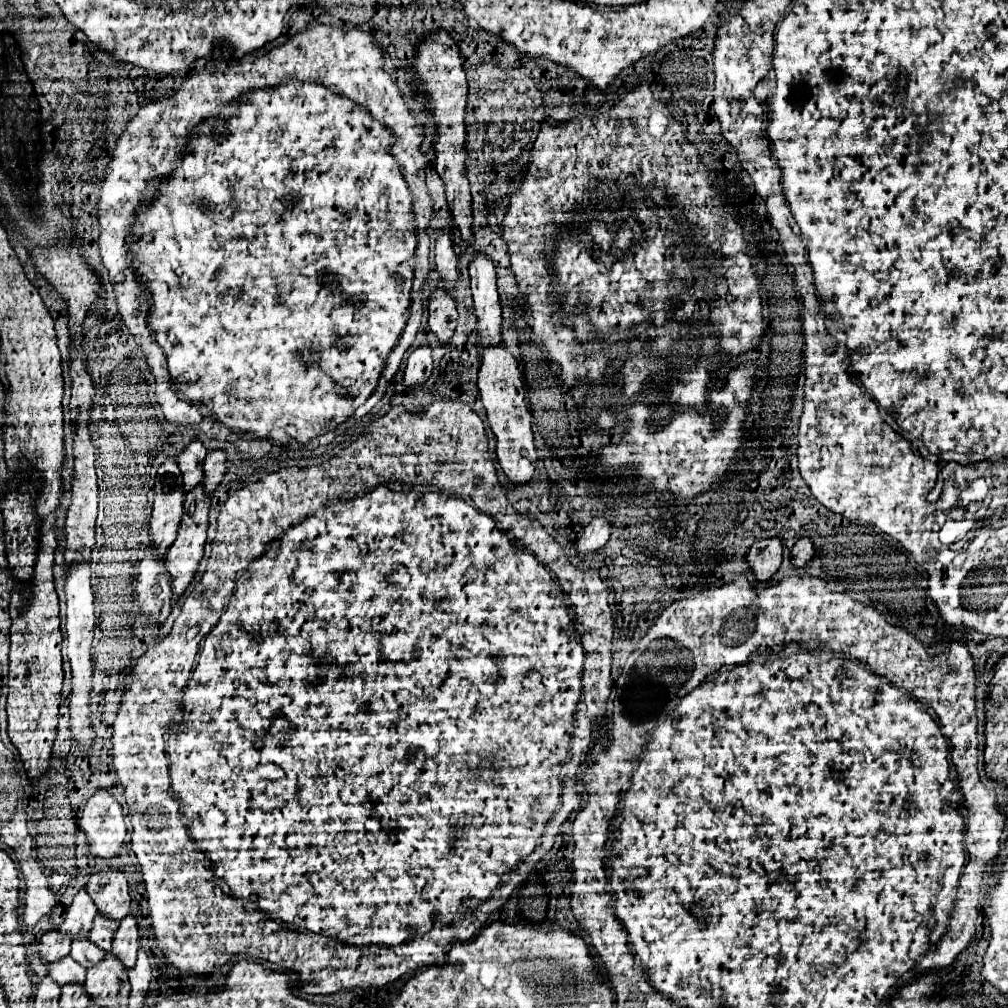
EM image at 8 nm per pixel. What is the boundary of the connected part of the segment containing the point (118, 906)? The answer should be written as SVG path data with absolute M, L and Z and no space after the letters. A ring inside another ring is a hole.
M108 869L94 873L86 885L86 891L98 907L100 915L114 921L120 921L128 915L132 899L128 895L126 875L122 871Z

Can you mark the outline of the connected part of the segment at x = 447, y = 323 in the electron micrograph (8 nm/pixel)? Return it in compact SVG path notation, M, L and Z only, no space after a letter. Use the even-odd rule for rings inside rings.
M436 289L428 303L428 329L438 337L438 345L448 345L456 331L456 303L446 291Z

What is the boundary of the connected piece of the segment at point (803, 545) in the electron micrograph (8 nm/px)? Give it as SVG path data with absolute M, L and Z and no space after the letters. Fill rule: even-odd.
M798 539L792 547L792 567L806 567L810 559L814 557L812 541L810 539Z

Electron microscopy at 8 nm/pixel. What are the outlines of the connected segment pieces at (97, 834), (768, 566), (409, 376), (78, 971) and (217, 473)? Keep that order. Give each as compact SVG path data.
M98 789L88 801L80 819L80 829L86 833L94 857L110 859L118 855L126 837L126 825L122 807L108 789Z
M762 539L752 545L746 555L750 571L758 581L770 581L782 563L780 539Z
M422 345L414 349L408 357L408 363L404 369L404 385L408 389L422 387L430 375L432 375L432 349Z
M70 955L48 965L48 975L52 977L54 983L58 983L60 987L62 985L68 985L68 983L84 983L84 977L86 977L86 969L82 969L82 965L78 965Z
M208 451L204 459L204 481L202 487L208 495L214 493L218 483L226 473L226 453L224 451Z

